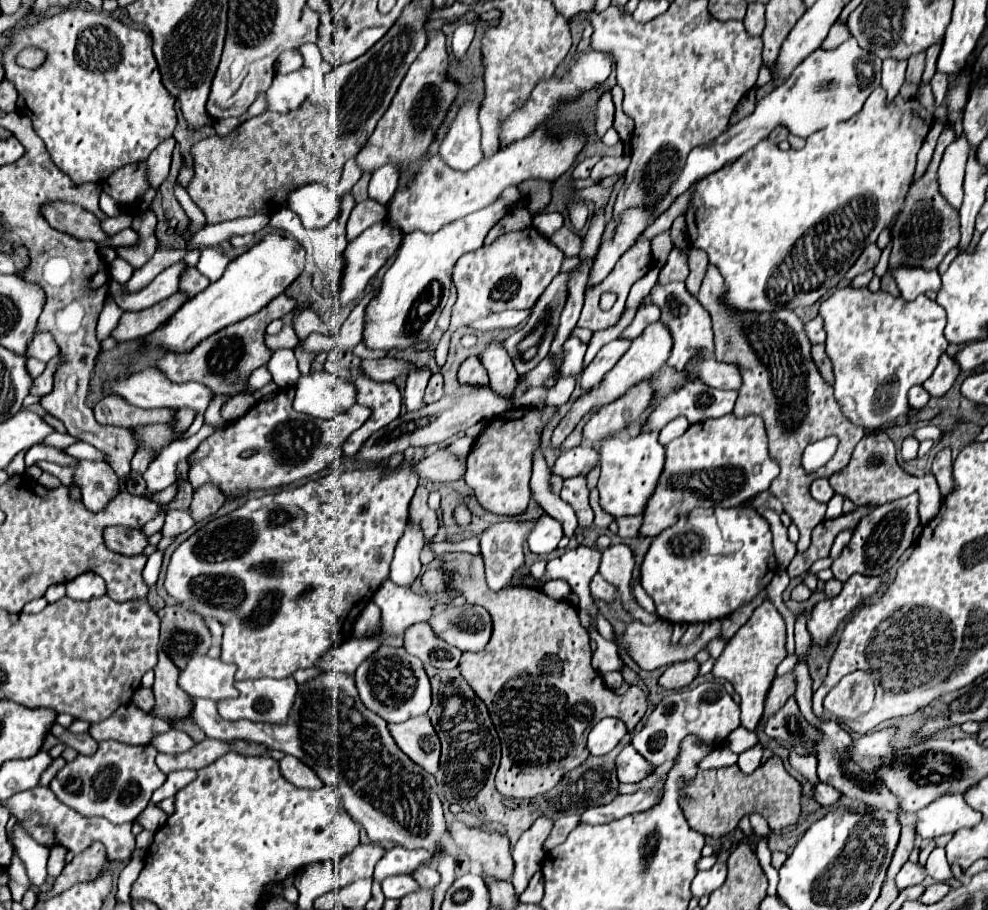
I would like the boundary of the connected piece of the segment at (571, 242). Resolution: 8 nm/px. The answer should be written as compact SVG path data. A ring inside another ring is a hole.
M561 227L559 231L555 231L555 233L549 237L549 241L551 241L557 249L561 249L565 257L575 257L575 255L579 253L579 249L581 249L581 243L583 243L583 239L581 239L575 231L571 231L571 229L567 229L567 227Z

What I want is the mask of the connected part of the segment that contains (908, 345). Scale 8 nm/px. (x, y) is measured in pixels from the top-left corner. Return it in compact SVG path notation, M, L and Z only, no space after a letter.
M843 287L821 303L819 315L825 321L827 355L831 357L835 369L835 399L841 405L843 415L865 429L877 429L881 423L905 415L905 411L909 411L909 403L905 403L907 391L913 385L923 385L925 379L933 375L939 357L949 347L943 335L945 311L925 295L917 297L915 301L905 301L885 291L871 293L867 287Z

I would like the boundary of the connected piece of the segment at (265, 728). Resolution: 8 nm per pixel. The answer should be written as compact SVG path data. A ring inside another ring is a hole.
M319 673L315 679L299 685L295 703L291 707L291 713L285 723L255 723L247 719L237 721L225 721L221 715L217 715L217 703L211 699L193 699L193 719L195 723L205 731L209 739L219 741L233 741L241 739L247 743L265 745L267 749L277 749L287 755L297 757L307 767L311 767L323 783L327 785L341 785L345 779L345 787L349 787L349 815L355 823L361 823L361 827L367 831L371 841L393 841L395 845L401 845L405 849L427 849L431 853L431 859L425 865L433 865L437 859L437 853L443 849L443 835L447 831L441 801L437 797L437 783L435 777L417 767L395 743L389 735L387 723L373 715L373 711L365 709L351 673Z

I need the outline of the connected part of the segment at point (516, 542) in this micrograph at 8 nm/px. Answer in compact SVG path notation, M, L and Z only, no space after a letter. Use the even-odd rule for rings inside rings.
M535 521L495 523L481 535L481 555L483 555L483 563L485 563L485 577L487 577L487 585L491 589L499 591L501 587L505 587L511 581L513 573L523 565L523 543L525 543L525 535L533 529L533 523Z

